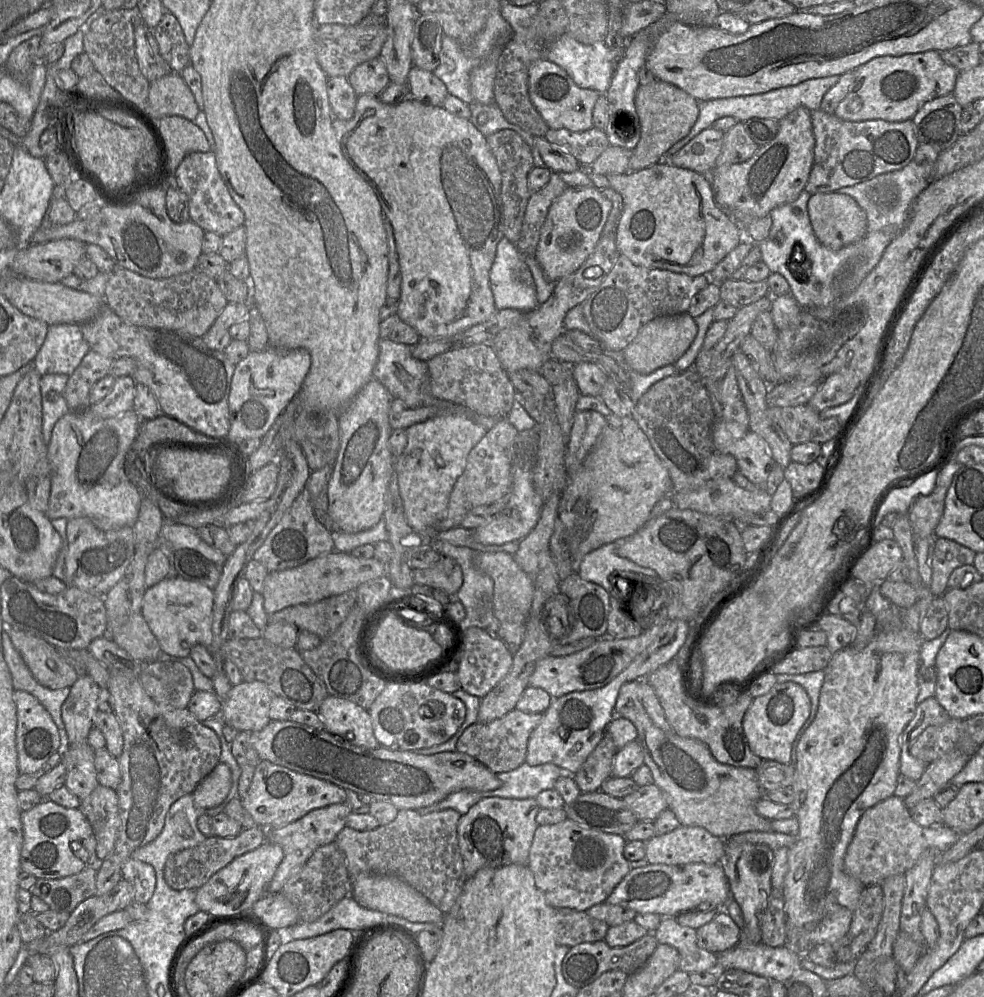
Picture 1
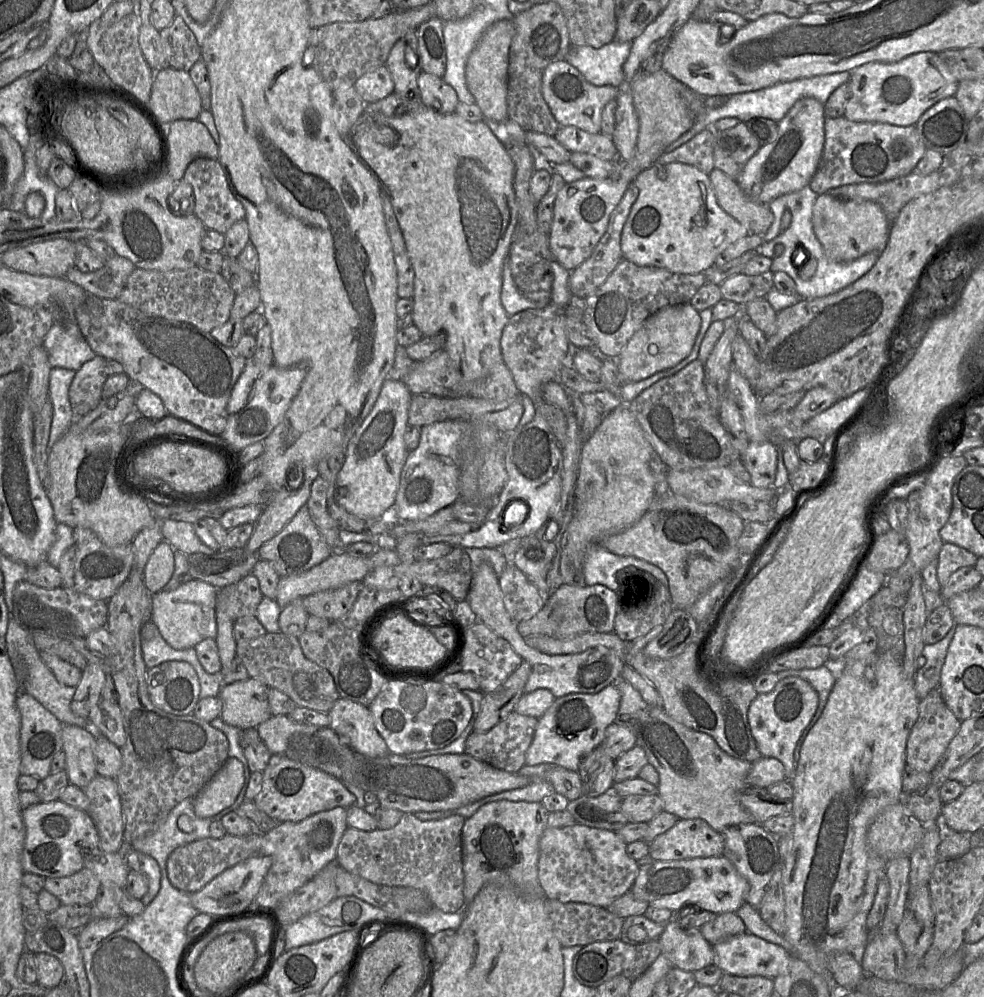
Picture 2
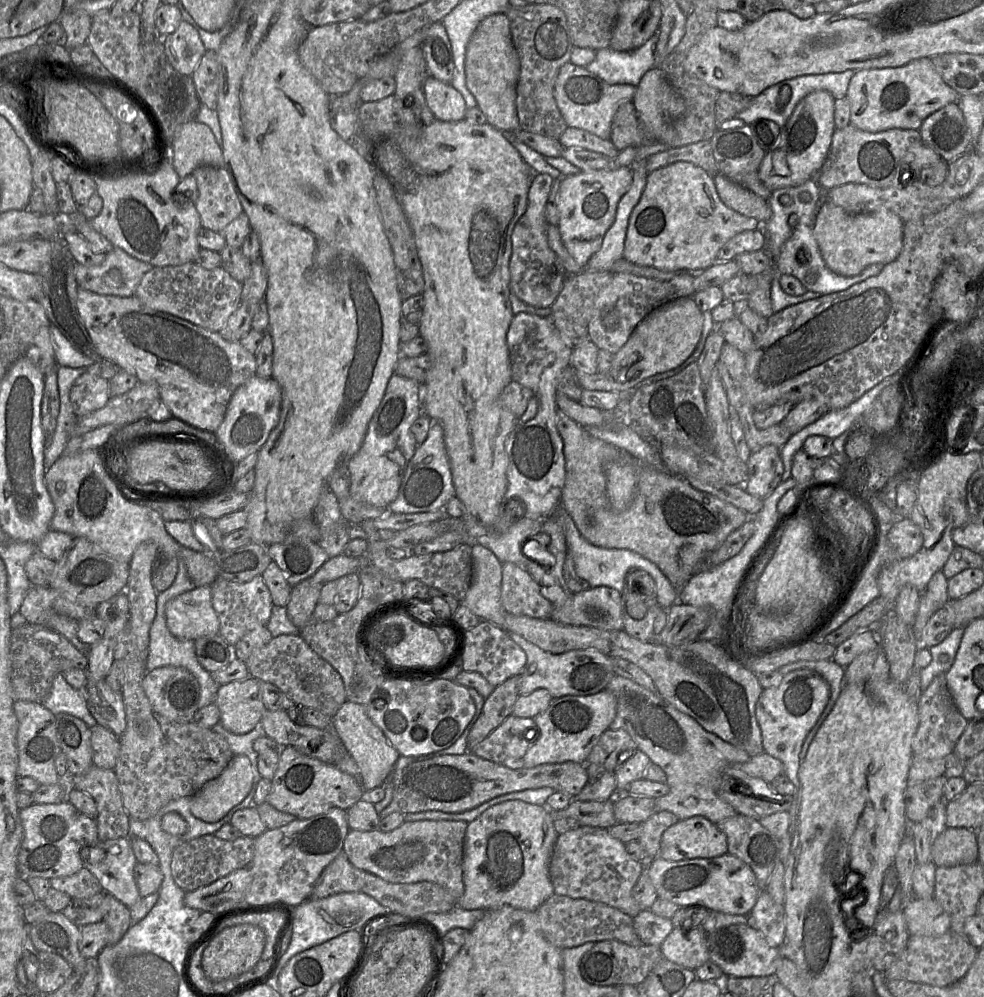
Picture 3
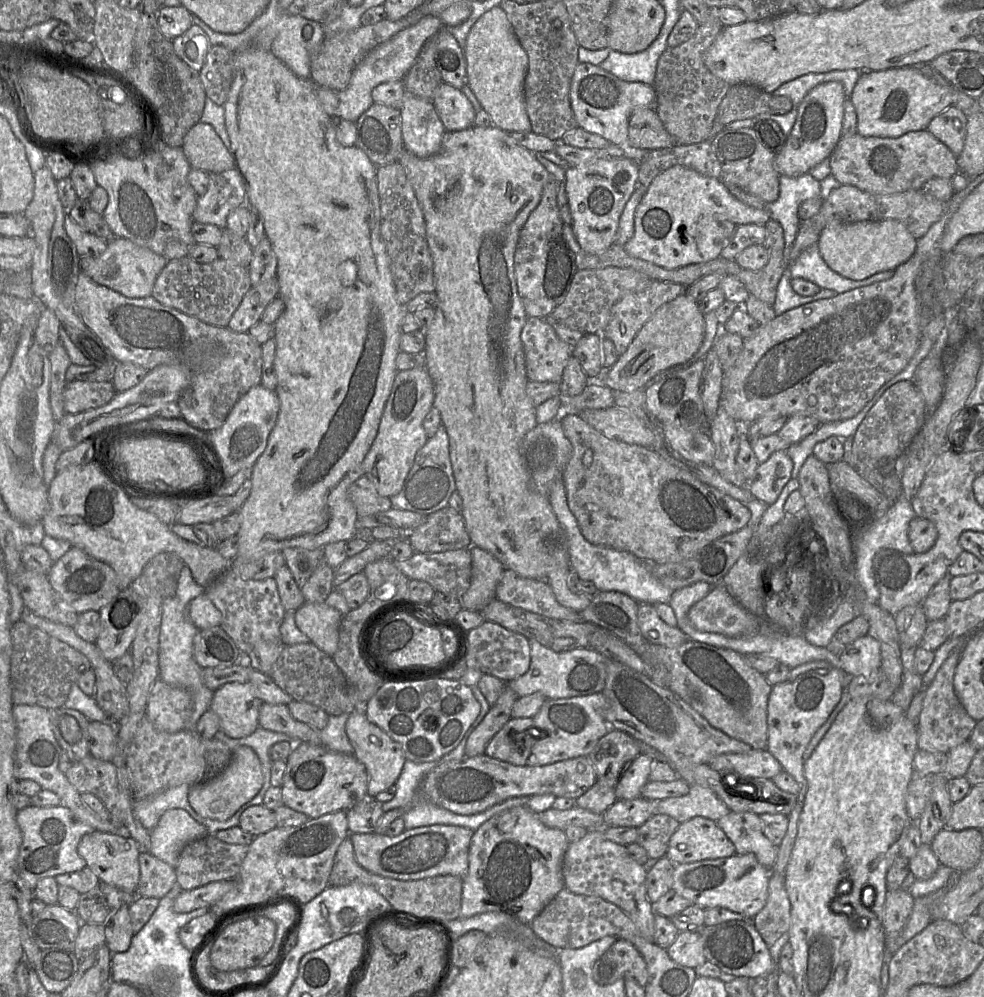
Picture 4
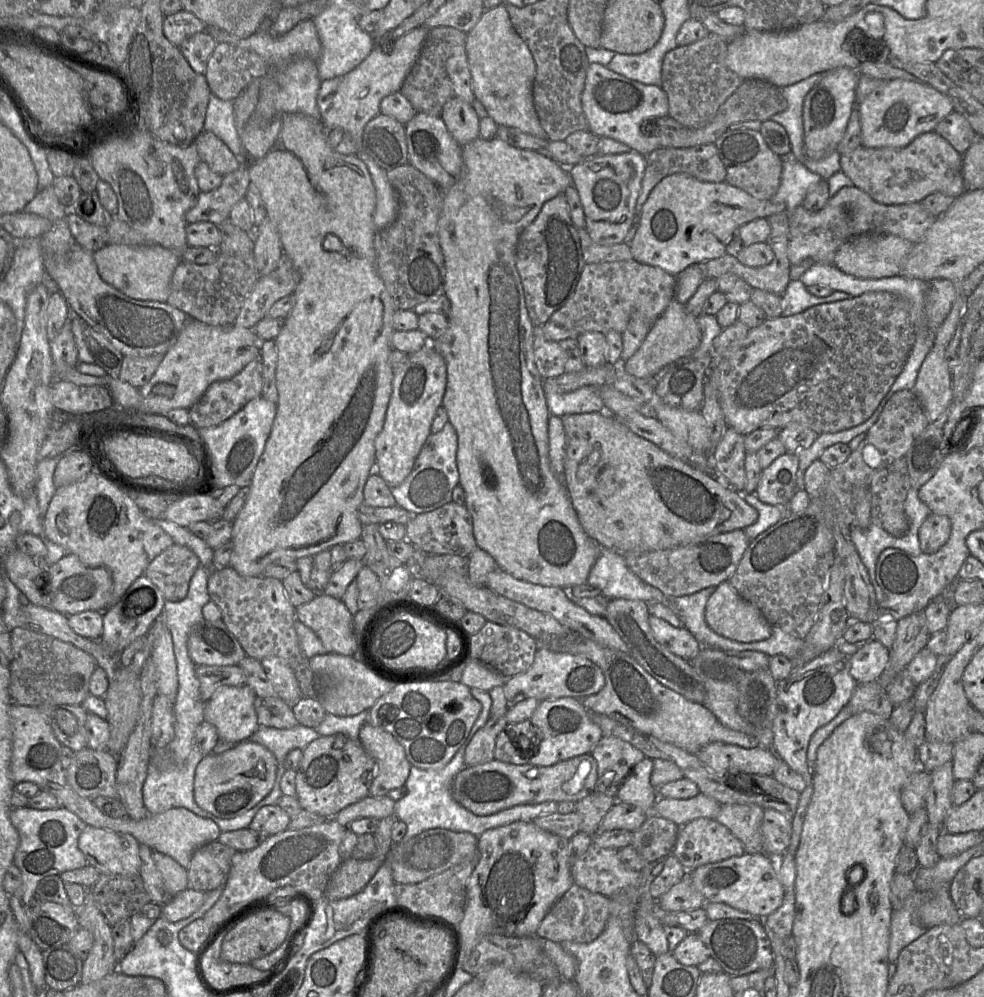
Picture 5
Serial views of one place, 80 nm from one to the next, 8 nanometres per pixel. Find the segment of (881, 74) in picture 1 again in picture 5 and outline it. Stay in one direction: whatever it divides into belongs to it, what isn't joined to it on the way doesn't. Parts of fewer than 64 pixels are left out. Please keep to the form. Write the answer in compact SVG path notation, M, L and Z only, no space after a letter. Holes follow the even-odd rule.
M894 78L884 82L857 105L862 145L868 148L901 148L922 133L933 131L953 109L951 100L935 88Z

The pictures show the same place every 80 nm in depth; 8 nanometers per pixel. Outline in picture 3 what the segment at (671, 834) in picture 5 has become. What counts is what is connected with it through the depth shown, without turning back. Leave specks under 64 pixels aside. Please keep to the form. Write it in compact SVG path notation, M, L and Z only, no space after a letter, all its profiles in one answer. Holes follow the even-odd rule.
M655 812L642 824L638 842L649 856L649 860L656 858L660 849L661 837L664 831L676 824L679 819L671 812Z

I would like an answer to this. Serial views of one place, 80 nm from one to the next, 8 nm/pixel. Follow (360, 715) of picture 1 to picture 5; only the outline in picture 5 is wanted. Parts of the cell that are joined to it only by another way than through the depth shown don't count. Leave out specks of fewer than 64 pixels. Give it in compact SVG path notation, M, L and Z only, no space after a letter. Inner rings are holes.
M367 723L361 727L358 739L376 762L376 776L369 794L373 797L386 796L390 791L404 786L412 764L393 735Z

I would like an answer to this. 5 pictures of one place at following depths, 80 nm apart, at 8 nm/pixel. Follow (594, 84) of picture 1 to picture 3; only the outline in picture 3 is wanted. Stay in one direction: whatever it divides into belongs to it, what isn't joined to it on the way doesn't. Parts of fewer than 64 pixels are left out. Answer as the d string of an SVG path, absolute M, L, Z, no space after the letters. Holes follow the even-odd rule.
M657 35L643 46L619 52L611 47L596 50L593 62L585 68L610 85L628 84L637 86L643 75L653 68Z

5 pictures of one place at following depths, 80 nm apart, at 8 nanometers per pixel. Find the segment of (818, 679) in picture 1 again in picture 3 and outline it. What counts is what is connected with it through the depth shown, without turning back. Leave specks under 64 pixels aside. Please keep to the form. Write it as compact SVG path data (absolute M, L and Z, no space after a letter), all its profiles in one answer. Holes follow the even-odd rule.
M832 659L830 660L822 660L822 661L797 661L791 664L785 665L781 667L778 671L783 675L787 675L788 673L801 670L808 669L817 672L829 685L830 688L830 698L829 701L820 715L818 721L814 725L814 727L821 727L827 716L830 714L833 709L842 688L846 685L845 683L845 668L834 662Z

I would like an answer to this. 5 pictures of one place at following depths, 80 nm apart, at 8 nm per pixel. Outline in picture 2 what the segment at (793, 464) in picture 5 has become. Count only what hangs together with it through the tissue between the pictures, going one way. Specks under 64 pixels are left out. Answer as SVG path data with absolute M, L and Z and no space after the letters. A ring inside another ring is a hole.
M749 442L740 459L756 488L770 488L776 477L778 446L771 442Z

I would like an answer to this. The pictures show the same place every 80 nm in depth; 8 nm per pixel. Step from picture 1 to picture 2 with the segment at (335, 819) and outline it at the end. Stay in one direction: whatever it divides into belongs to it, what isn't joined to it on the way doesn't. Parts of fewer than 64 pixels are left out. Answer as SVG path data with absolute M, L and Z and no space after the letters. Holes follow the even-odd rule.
M335 807L315 813L300 822L282 822L264 834L259 854L270 856L272 866L252 904L278 906L282 900L310 881L328 863L335 861L338 845L349 827L347 812L347 808Z

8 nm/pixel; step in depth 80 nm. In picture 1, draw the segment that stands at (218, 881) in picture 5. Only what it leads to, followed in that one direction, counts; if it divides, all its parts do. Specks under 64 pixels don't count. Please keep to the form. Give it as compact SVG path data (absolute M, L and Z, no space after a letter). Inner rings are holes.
M266 828L243 829L234 838L207 837L200 844L170 855L165 865L165 880L174 890L198 889L216 872L227 866L235 858L250 852L266 841Z

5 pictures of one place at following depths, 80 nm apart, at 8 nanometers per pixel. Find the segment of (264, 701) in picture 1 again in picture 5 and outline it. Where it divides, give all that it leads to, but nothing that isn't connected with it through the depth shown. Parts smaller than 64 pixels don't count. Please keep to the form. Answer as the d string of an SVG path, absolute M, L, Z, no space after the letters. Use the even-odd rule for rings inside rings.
M248 685L222 686L206 702L204 720L212 724L221 740L247 741L259 728L254 708L256 695Z

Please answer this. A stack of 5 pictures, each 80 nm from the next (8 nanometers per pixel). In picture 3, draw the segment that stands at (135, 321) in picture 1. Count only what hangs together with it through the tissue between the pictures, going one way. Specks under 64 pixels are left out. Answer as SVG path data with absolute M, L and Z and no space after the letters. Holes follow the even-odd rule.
M188 262L178 266L153 267L142 277L134 296L149 308L177 316L210 331L219 331L242 302L242 288L243 283L234 279L222 266L205 269L195 262Z

